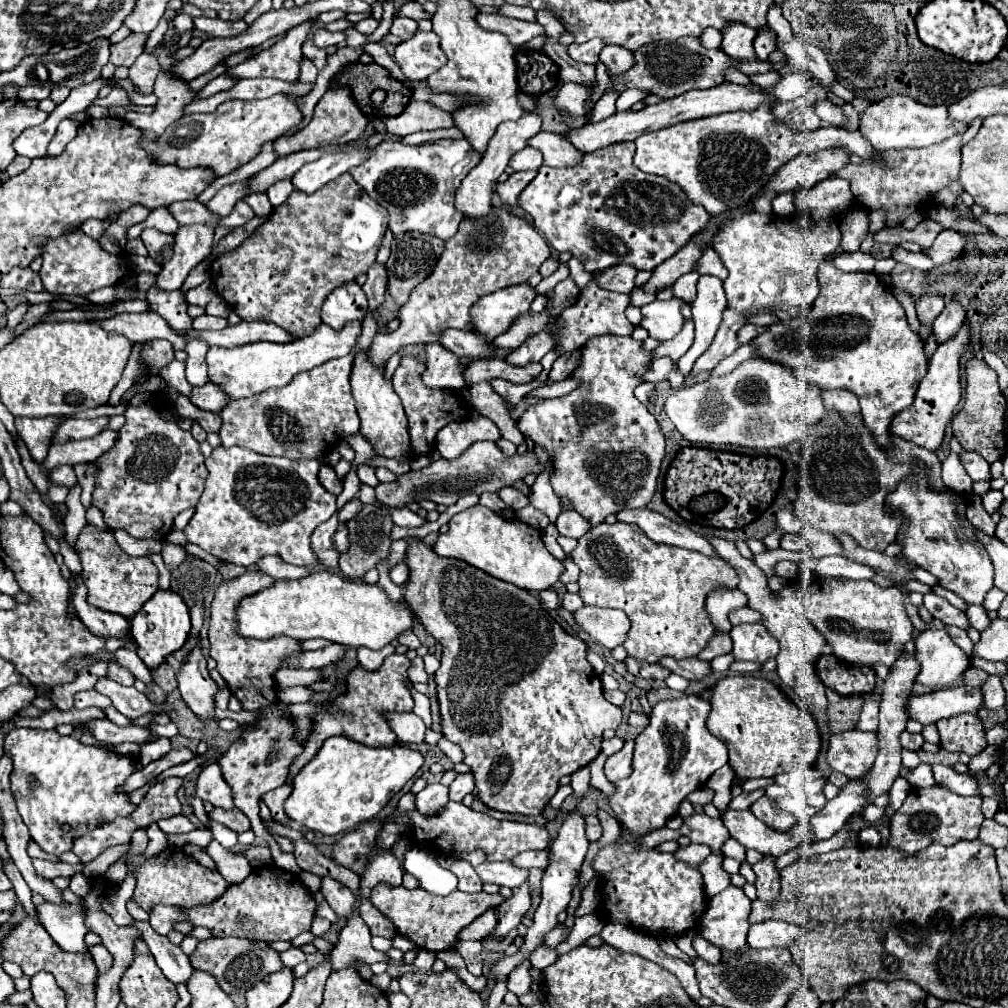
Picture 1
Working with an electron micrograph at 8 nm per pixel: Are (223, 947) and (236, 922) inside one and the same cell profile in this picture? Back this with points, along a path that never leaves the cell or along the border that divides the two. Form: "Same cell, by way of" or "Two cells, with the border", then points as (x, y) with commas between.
Two cells, with the border (212, 937), (226, 938), (229, 936), (234, 936), (237, 938), (248, 938), (249, 940), (268, 942)

